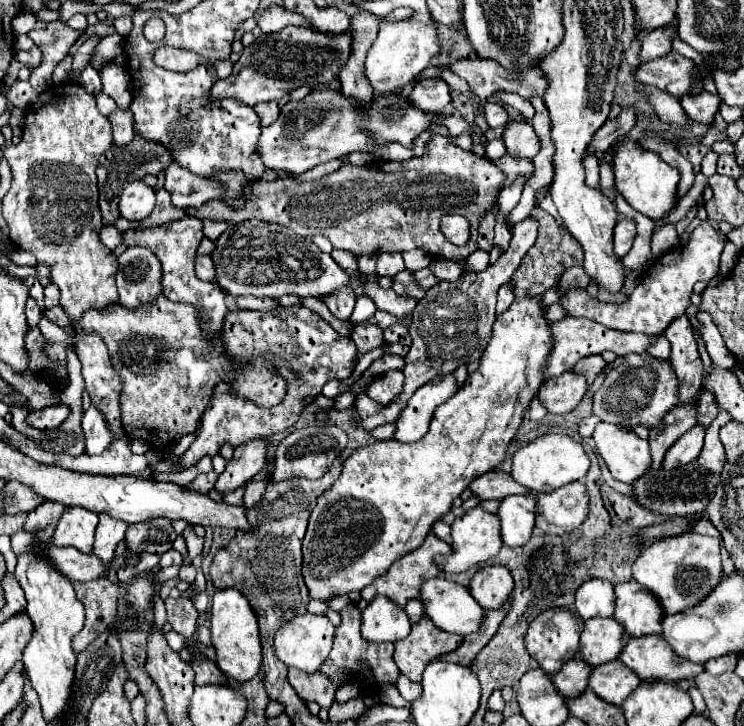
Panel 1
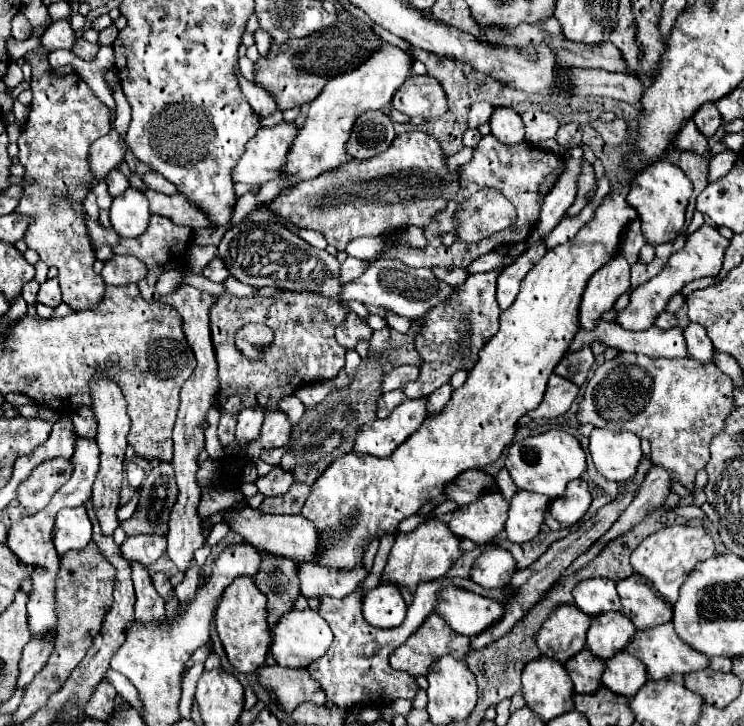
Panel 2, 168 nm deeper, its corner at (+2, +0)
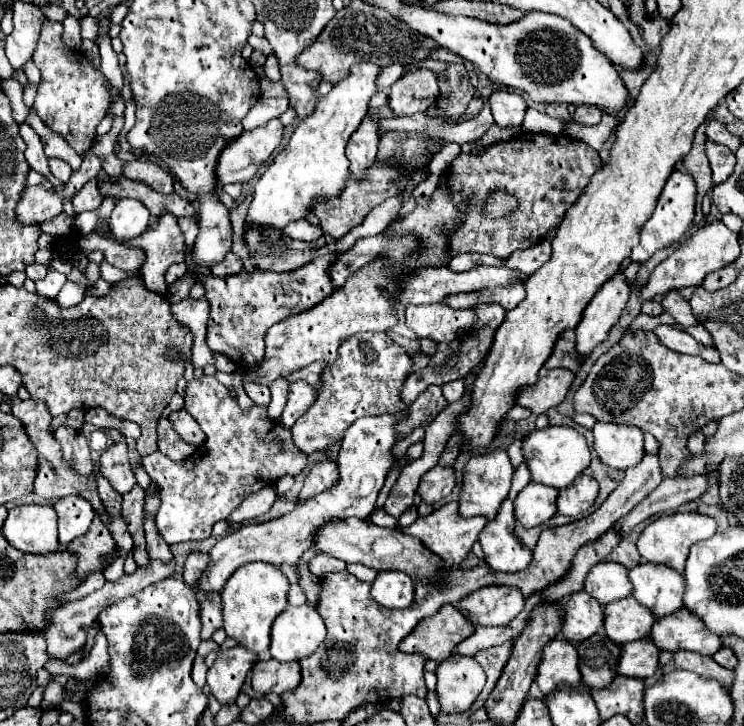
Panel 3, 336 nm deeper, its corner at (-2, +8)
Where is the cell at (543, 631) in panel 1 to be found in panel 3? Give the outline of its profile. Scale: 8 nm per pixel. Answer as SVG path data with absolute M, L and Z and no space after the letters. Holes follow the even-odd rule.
M585 591L569 595L563 607L563 625L561 625L561 633L569 643L577 645L589 639L591 635L597 633L597 629L601 629L601 625L603 625L603 607L597 605L593 597L589 597Z

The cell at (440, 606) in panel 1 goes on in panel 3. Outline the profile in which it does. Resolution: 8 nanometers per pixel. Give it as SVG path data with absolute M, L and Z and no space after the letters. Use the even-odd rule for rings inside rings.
M481 587L459 601L459 611L473 625L507 625L521 609L525 597L513 587Z

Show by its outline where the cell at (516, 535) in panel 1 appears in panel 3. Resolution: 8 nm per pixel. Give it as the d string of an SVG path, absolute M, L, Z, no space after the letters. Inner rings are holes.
M529 483L525 485L513 501L515 519L525 527L537 527L549 521L557 511L557 489L549 489L547 485Z

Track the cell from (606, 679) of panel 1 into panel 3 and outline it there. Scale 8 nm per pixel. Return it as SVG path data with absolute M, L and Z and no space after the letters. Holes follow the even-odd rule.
M639 639L625 643L621 647L617 675L637 677L637 679L651 677L657 669L657 659L659 659L659 649L651 641Z

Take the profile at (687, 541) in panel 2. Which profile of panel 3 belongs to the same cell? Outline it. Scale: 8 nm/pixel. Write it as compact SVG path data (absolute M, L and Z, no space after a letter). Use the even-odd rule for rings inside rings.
M675 513L675 515L663 515L655 521L651 521L639 541L637 541L637 549L639 549L639 555L649 561L649 563L661 563L661 565L669 565L673 567L677 573L683 573L685 569L685 561L687 561L687 555L689 555L689 547L697 541L703 541L703 539L709 539L717 533L717 523L707 517L707 515L701 515L701 513Z

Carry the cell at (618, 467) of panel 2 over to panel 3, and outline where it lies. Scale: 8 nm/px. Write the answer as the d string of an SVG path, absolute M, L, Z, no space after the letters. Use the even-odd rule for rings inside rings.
M595 423L593 427L595 443L599 459L613 469L629 469L635 467L645 451L643 451L643 431L633 425L617 425L617 423Z

